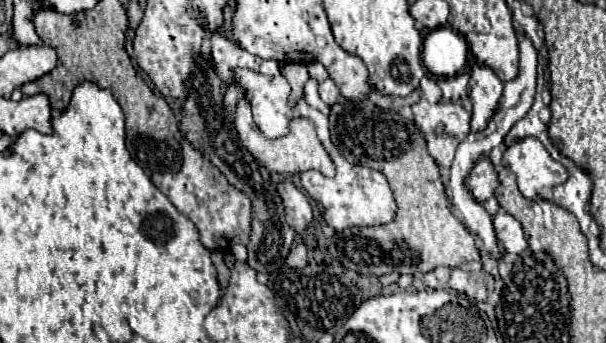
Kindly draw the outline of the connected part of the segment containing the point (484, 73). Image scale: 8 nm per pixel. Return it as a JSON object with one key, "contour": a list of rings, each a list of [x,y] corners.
{"contour":[[[476,64],[472,68],[472,74],[470,74],[470,100],[474,106],[472,122],[470,122],[472,132],[486,128],[488,118],[498,108],[502,88],[504,88],[502,80],[494,74],[494,70],[490,66]]]}

